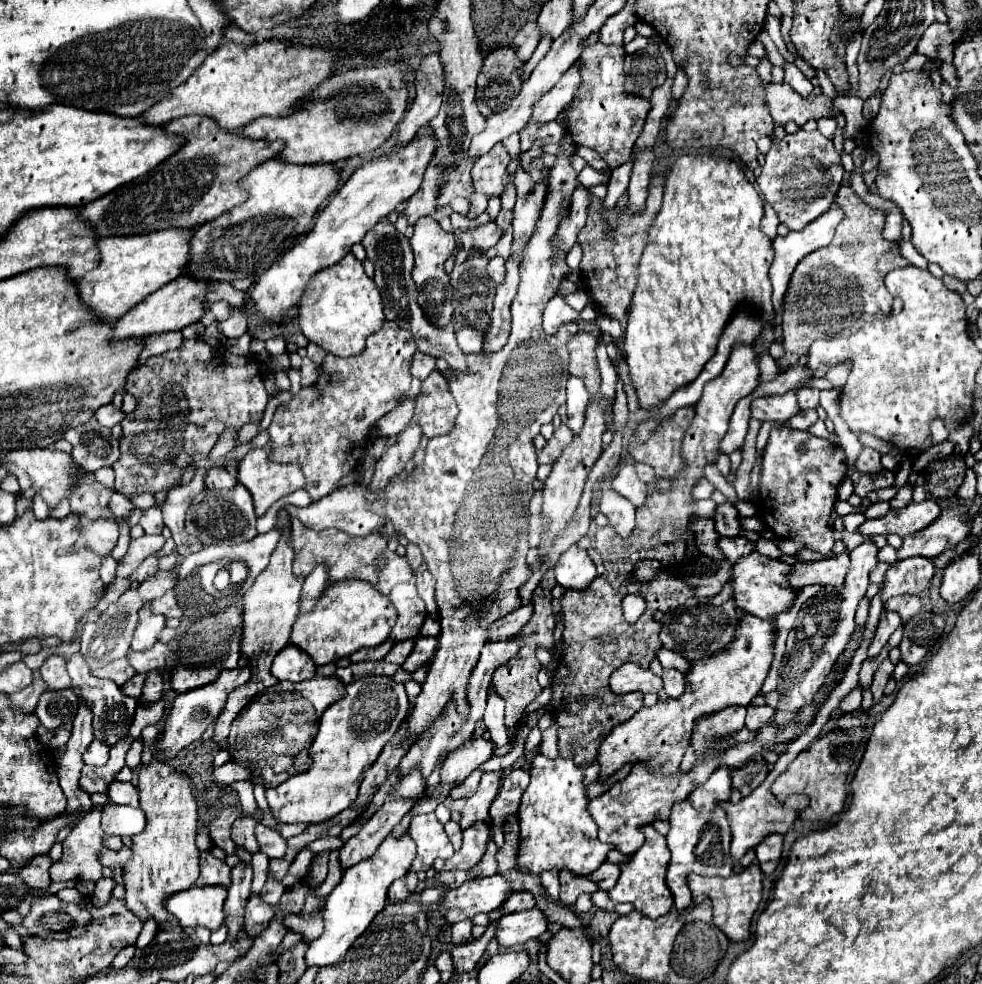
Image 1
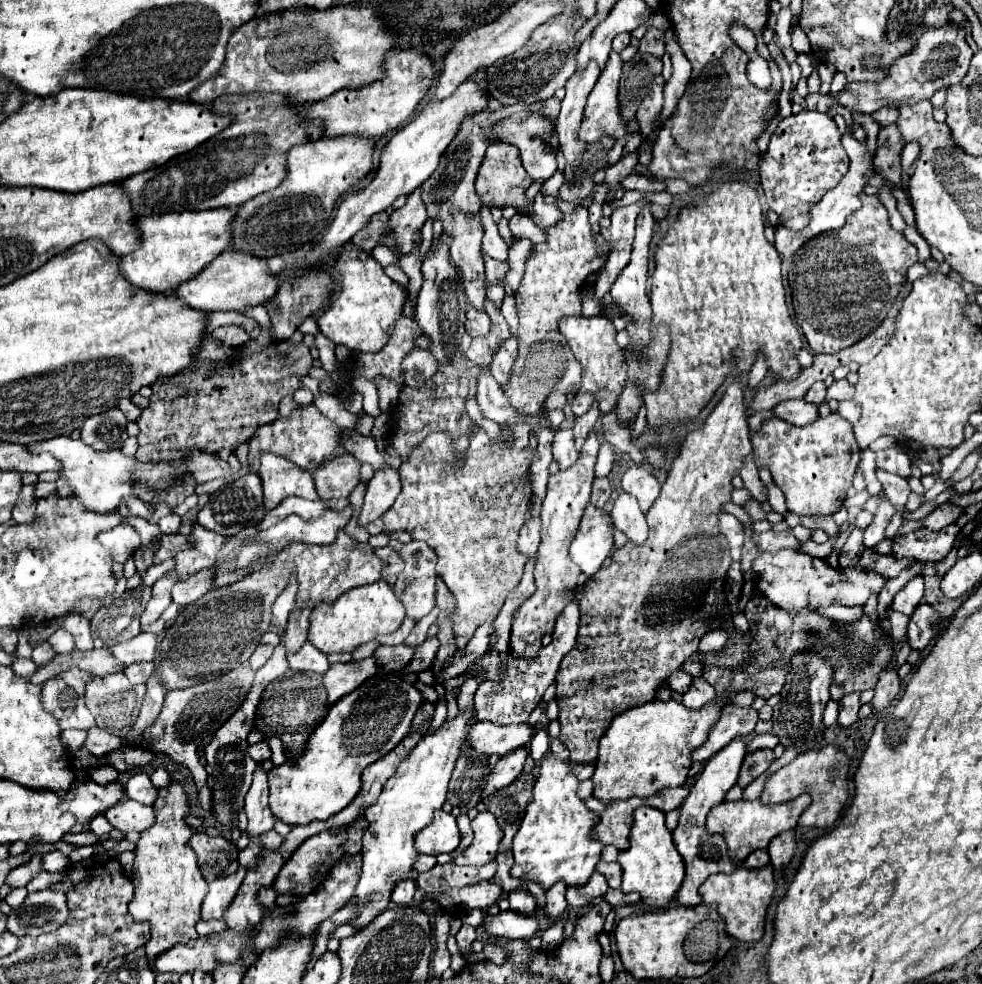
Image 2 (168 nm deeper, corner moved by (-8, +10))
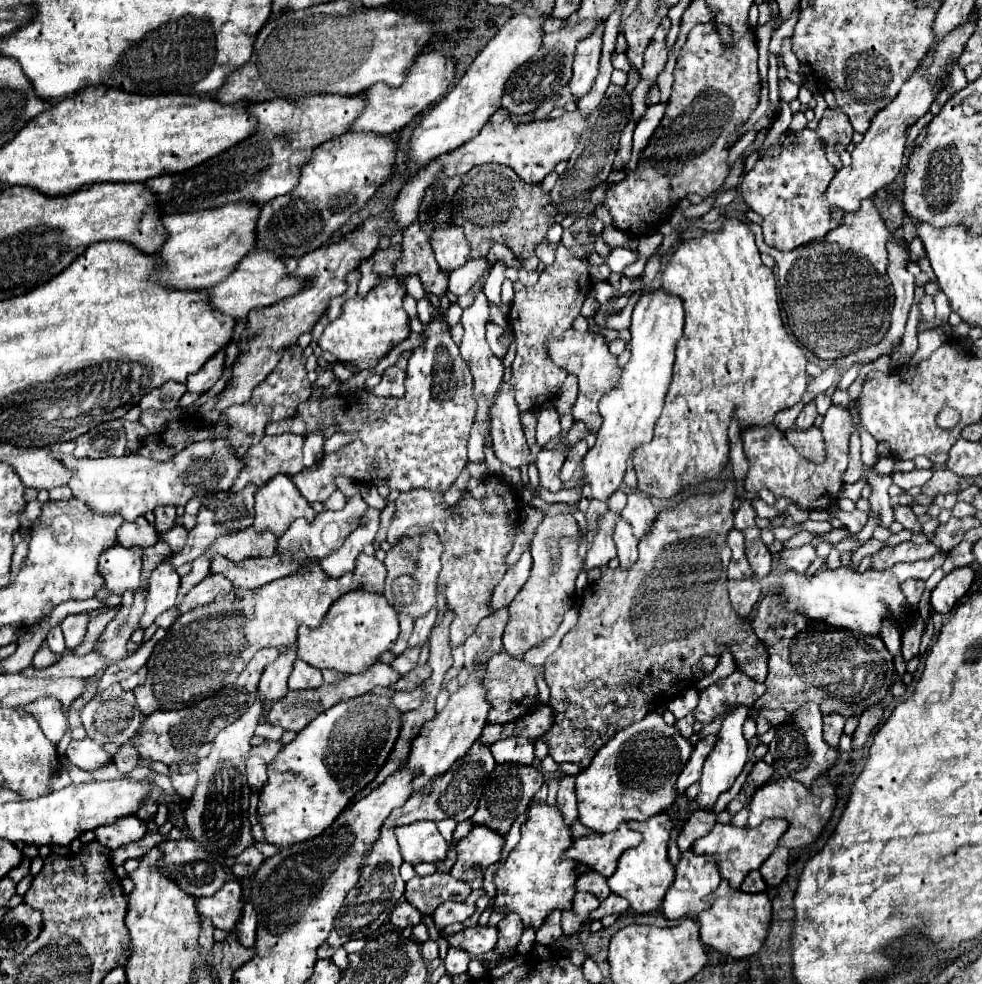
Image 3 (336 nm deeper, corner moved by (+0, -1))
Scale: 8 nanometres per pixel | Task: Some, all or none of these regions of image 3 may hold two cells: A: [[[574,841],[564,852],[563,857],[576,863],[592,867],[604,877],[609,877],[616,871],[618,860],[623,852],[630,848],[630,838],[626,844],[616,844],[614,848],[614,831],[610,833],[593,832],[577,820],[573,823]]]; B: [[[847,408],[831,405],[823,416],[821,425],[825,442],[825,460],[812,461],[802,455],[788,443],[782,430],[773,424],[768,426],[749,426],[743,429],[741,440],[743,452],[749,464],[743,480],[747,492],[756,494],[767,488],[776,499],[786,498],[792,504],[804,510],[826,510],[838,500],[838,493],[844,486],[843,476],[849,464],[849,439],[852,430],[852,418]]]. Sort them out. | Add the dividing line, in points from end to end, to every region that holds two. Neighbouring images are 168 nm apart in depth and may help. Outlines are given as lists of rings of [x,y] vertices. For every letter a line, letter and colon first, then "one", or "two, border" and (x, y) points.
A: one
B: one

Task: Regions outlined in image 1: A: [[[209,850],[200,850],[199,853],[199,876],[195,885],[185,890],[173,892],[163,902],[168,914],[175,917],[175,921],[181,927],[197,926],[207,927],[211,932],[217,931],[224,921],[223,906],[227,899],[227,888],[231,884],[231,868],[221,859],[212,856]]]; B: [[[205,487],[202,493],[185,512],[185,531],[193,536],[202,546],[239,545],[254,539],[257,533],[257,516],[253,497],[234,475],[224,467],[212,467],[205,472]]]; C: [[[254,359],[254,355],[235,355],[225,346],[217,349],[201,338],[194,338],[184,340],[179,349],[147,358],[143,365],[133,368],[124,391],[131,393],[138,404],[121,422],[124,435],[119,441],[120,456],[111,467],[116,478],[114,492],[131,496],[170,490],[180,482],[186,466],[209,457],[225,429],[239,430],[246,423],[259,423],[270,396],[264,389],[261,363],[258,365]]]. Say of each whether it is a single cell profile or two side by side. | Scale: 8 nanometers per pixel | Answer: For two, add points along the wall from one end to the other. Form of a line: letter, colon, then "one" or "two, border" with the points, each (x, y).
A: two, border (195, 885), (222, 885), (226, 888)
B: two, border (238, 483), (230, 488), (206, 488)
C: one

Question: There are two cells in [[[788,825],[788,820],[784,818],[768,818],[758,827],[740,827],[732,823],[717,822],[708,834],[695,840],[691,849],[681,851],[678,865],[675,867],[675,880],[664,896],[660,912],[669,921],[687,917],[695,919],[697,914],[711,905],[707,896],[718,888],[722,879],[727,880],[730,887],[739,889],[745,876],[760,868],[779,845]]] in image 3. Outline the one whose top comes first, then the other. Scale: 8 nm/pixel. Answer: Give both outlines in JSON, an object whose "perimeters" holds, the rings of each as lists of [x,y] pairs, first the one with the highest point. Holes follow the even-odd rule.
{"perimeters":[[[[768,818],[758,827],[735,826],[734,824],[722,824],[717,822],[712,830],[695,840],[691,849],[700,855],[713,855],[717,859],[717,868],[722,879],[730,884],[730,887],[739,889],[745,876],[750,871],[756,871],[760,865],[768,859],[779,845],[781,836],[788,830],[788,820],[784,818]]],[[[692,849],[681,851],[678,865],[675,867],[675,880],[668,888],[660,912],[667,920],[695,919],[697,914],[707,910],[711,905],[707,896],[714,892],[722,880],[717,868],[717,859],[713,855],[696,854]]]]}

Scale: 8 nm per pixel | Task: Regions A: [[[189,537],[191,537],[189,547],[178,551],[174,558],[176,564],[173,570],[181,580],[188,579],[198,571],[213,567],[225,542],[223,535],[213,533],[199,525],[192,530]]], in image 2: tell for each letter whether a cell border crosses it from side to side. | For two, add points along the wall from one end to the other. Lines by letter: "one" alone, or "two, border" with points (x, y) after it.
A: one

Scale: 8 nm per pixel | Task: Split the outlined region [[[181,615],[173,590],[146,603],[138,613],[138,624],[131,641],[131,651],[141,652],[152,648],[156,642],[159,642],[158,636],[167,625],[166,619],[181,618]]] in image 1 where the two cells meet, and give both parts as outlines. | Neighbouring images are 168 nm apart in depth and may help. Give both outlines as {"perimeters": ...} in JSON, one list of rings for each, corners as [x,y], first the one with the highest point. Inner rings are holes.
{"perimeters":[[[[173,590],[167,591],[163,596],[153,599],[150,605],[153,615],[162,615],[166,618],[181,618],[182,612],[178,608],[176,594]]],[[[148,602],[139,610],[138,624],[131,641],[131,651],[141,652],[152,648],[156,642],[159,642],[158,636],[167,625],[167,618],[160,614],[153,615],[150,605],[151,602]]]]}

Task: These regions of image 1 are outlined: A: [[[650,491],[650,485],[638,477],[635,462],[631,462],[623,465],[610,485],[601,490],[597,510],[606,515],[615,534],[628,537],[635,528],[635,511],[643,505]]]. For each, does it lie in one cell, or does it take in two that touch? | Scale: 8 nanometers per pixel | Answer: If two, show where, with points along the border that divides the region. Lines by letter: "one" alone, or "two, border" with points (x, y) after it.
A: two, border (609, 486), (629, 499), (637, 507)

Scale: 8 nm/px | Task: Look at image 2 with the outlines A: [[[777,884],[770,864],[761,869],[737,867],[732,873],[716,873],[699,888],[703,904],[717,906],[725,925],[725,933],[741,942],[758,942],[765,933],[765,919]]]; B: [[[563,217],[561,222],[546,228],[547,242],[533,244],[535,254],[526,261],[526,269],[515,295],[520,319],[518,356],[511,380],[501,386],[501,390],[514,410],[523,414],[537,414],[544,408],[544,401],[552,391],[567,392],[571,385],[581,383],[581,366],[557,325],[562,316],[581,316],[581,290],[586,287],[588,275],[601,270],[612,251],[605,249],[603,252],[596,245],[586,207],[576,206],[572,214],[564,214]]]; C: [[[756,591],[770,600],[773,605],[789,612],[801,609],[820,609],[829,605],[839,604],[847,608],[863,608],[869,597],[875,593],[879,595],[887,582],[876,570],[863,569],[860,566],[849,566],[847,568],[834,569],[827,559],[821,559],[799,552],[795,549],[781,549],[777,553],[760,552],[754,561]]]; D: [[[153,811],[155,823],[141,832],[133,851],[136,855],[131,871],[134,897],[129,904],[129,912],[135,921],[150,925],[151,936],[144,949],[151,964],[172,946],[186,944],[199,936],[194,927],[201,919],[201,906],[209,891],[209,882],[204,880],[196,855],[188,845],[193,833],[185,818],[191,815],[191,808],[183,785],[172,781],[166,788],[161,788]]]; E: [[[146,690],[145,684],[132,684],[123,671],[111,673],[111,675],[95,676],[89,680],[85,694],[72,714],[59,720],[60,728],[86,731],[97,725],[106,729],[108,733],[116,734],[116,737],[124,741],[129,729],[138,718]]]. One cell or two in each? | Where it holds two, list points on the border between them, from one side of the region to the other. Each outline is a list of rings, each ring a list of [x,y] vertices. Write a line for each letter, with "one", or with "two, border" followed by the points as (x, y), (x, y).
A: one
B: one
C: one
D: one
E: two, border (81, 699), (93, 717), (95, 724)

